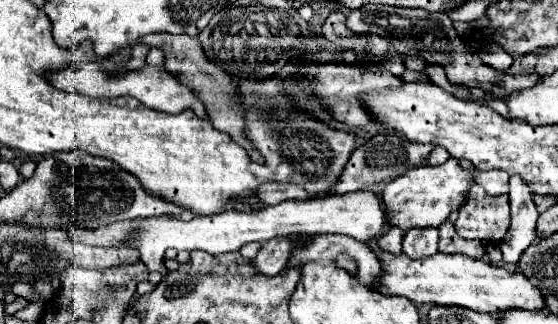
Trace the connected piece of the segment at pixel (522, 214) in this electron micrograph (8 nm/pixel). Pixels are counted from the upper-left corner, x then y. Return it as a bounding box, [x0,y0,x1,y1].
[501,176,537,264]

